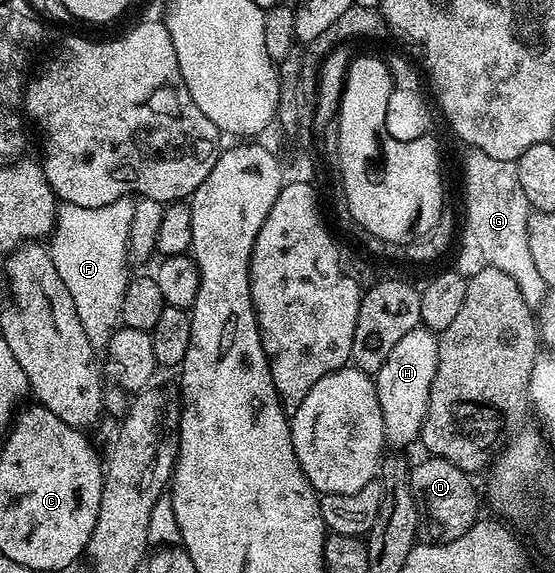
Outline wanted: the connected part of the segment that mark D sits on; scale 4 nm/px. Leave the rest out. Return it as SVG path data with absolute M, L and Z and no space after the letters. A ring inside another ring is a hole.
M426 455L423 458L410 470L411 493L418 509L417 536L426 543L460 539L480 517L478 493L470 482L473 481L471 474L439 457Z

